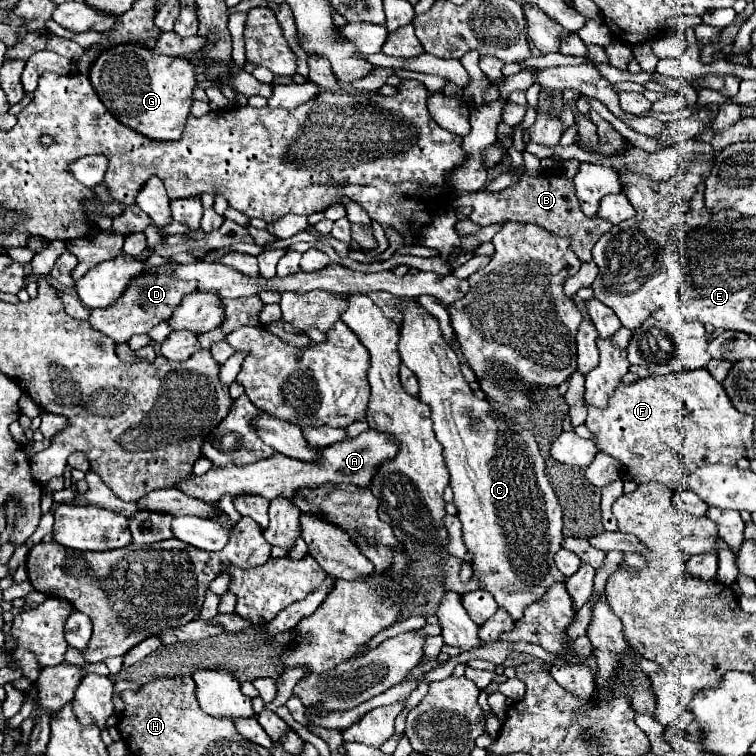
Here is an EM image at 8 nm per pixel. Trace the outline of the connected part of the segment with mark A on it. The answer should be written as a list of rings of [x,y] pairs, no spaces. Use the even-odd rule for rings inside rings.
[[[367,429],[363,431],[357,439],[345,439],[341,443],[317,449],[317,459],[315,461],[301,461],[301,459],[293,459],[287,457],[283,453],[275,453],[273,457],[267,457],[263,461],[257,461],[255,465],[243,465],[243,467],[235,467],[229,465],[227,469],[209,469],[205,475],[201,477],[193,477],[189,481],[179,483],[177,487],[201,501],[219,501],[221,495],[261,495],[265,499],[271,501],[271,497],[277,497],[279,493],[283,493],[283,497],[293,499],[297,493],[305,491],[305,489],[319,489],[325,483],[337,483],[337,485],[355,485],[359,489],[369,489],[377,469],[393,459],[399,451],[399,441],[395,437],[391,437],[389,433],[383,431],[375,431],[375,429]]]

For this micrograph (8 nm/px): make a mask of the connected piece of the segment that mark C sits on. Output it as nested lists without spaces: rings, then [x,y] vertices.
[[[399,297],[399,307],[401,307],[401,313],[403,313],[403,321],[401,321],[401,339],[399,339],[401,361],[403,361],[403,363],[417,375],[417,379],[419,379],[419,385],[421,385],[419,399],[421,399],[423,403],[429,403],[429,405],[431,405],[433,429],[435,429],[435,435],[437,435],[439,443],[445,447],[445,463],[447,463],[447,469],[449,469],[449,475],[451,475],[451,483],[449,483],[449,485],[451,485],[451,489],[453,489],[453,493],[455,493],[455,501],[453,501],[453,503],[457,505],[457,509],[459,509],[457,515],[459,515],[459,519],[461,519],[461,523],[463,523],[463,541],[465,541],[467,553],[473,555],[471,567],[475,569],[475,571],[473,571],[473,573],[475,573],[475,579],[481,583],[481,587],[483,587],[485,591],[489,591],[489,593],[495,597],[497,605],[499,605],[501,609],[505,609],[505,611],[511,615],[513,621],[519,621],[519,619],[523,617],[523,611],[527,609],[527,605],[537,603],[537,601],[551,589],[553,583],[565,581],[565,577],[559,573],[559,569],[557,569],[555,563],[553,563],[553,555],[557,553],[557,529],[563,529],[563,515],[561,515],[561,505],[559,505],[559,501],[557,501],[557,497],[555,497],[555,493],[553,493],[553,489],[551,489],[551,485],[549,485],[549,481],[547,481],[547,477],[545,477],[545,461],[543,461],[543,457],[541,457],[541,453],[539,453],[539,447],[537,447],[533,435],[531,435],[529,431],[525,431],[519,423],[515,423],[513,419],[499,421],[499,419],[487,415],[489,409],[491,409],[489,401],[487,401],[487,399],[477,399],[475,393],[469,389],[467,381],[463,379],[463,375],[461,375],[461,371],[459,371],[459,359],[457,359],[455,351],[451,349],[451,345],[445,341],[445,337],[443,337],[443,333],[441,333],[441,329],[439,329],[437,317],[433,317],[423,305],[419,305],[419,301],[417,301],[415,297],[411,297],[411,299],[409,299],[409,297]]]

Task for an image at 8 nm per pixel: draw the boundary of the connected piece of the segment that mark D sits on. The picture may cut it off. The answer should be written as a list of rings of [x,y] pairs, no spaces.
[[[169,261],[169,263],[159,265],[155,271],[147,271],[147,273],[143,271],[139,275],[135,275],[131,279],[133,285],[125,289],[125,293],[117,299],[115,305],[91,311],[91,315],[89,315],[91,327],[105,333],[115,343],[125,343],[131,339],[131,335],[149,333],[157,323],[167,321],[173,315],[173,309],[183,301],[183,297],[197,289],[195,281],[183,281],[183,279],[175,277],[175,271],[173,271],[175,267],[179,267],[179,263]]]

